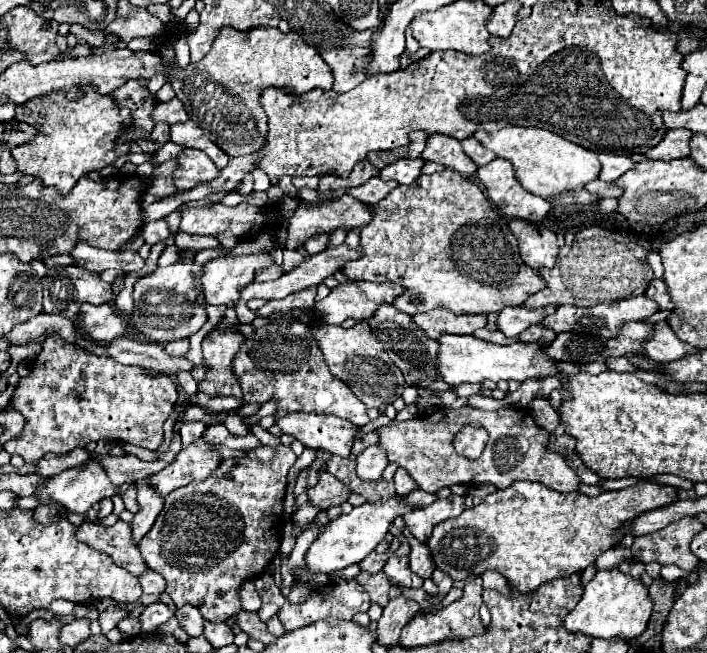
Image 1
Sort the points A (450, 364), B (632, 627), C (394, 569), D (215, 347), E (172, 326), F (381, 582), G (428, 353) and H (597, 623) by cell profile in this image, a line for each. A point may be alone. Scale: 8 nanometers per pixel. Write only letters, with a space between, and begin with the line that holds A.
A
B H
C
D
E
F
G

